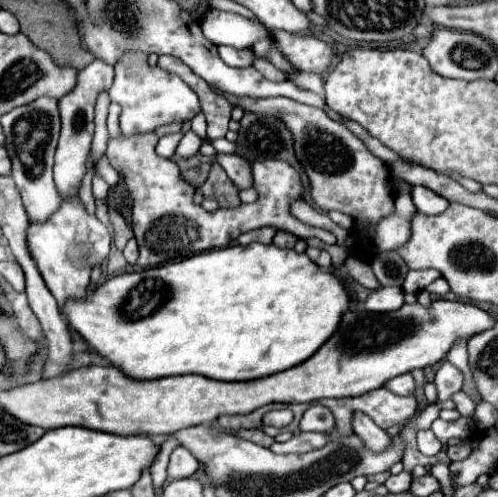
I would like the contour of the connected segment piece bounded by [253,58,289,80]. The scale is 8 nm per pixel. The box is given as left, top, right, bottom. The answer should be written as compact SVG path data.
M255 58L253 68L259 70L267 80L289 80L289 76L287 76L285 72L277 70L271 62L267 62L267 60L263 60L263 58Z

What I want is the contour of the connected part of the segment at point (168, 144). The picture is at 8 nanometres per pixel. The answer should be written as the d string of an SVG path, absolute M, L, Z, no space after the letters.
M177 132L177 134L169 134L169 136L163 136L163 138L157 142L157 154L163 156L163 158L171 158L171 156L175 154L175 148L177 148L181 136L183 136L181 132Z

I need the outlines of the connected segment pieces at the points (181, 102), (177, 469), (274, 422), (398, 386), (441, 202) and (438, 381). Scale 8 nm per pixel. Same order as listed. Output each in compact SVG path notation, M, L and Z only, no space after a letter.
M125 52L115 64L115 82L109 88L111 102L129 108L129 136L141 132L155 132L155 128L171 122L189 122L201 112L197 94L175 74L165 72L159 66L149 66L147 54Z
M179 446L173 454L171 454L171 460L169 460L169 468L167 468L167 474L169 474L169 480L179 480L179 478L191 478L199 468L199 462L197 458L193 458L193 454Z
M287 408L287 410L273 410L269 414L263 416L263 426L287 426L289 422L293 420L293 412Z
M401 374L397 378L391 378L385 382L385 388L389 388L397 396L409 396L415 392L415 382L411 374Z
M414 186L411 192L416 210L423 214L441 214L449 206L445 198L425 186Z
M443 362L443 366L435 374L435 386L437 386L437 392L439 392L435 404L449 400L463 386L463 374L461 374L461 370L455 368L449 362Z

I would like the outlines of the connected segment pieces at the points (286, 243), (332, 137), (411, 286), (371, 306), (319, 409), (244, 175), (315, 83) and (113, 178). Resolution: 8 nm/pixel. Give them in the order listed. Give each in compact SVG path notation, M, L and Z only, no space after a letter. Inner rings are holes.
M279 230L279 232L275 234L275 238L273 238L273 244L279 246L279 248L293 248L295 242L297 242L297 238L295 238L293 234L289 234L289 232L281 232L281 230Z
M213 88L213 92L229 100L231 106L239 106L245 112L253 112L259 116L275 116L283 120L289 132L293 132L293 150L299 164L305 168L305 174L309 176L309 192L313 202L321 210L339 210L343 214L349 214L359 224L357 254L363 254L373 240L373 232L379 220L393 214L395 208L389 166L381 158L373 156L369 148L349 128L331 120L321 108L295 102L291 98L257 100L245 96L227 96L217 88Z
M409 270L407 278L405 278L405 284L403 284L403 290L405 292L419 292L423 288L427 288L429 282L433 282L437 276L441 276L437 270Z
M377 288L373 290L367 300L365 308L369 312L391 312L403 306L403 290L401 288Z
M311 406L299 423L300 431L313 431L313 432L331 432L333 430L333 414L329 408L325 406Z
M217 154L217 162L225 168L225 172L239 190L253 188L253 170L249 160L235 154Z
M295 72L295 78L301 86L305 86L307 90L319 94L323 100L325 100L325 80L317 74L301 74L301 72Z
M103 156L103 158L99 160L99 164L97 164L97 172L99 172L99 176L101 176L109 186L117 186L117 184L119 184L119 174L111 168L111 164L107 162L105 156Z

